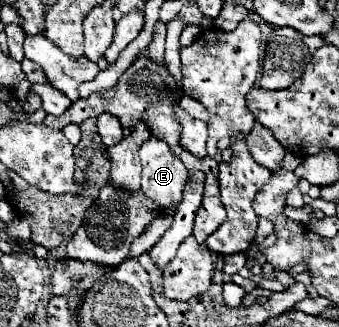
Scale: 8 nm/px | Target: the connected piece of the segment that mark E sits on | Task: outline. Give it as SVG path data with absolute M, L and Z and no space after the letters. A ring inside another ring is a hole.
M151 137L141 145L141 191L155 201L161 209L179 203L183 187L189 179L187 167L181 159L169 149L163 139Z

